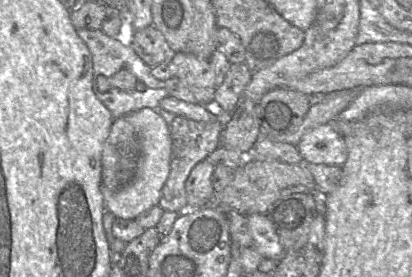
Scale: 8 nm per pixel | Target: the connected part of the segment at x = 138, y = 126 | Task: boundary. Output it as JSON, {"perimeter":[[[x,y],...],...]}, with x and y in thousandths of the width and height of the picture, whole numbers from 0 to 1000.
{"perimeter":[[[367,390],[318,404],[303,422],[330,469],[337,502],[337,567],[328,628],[303,671],[284,686],[262,682],[248,668],[248,657],[243,686],[255,729],[255,758],[267,762],[279,787],[325,794],[386,729],[391,686],[413,614],[417,505],[410,451]]]}

